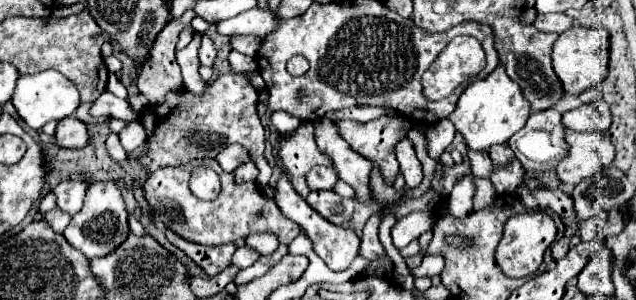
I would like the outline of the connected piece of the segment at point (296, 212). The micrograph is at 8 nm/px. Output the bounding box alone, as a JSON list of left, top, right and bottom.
[275,172,361,272]

